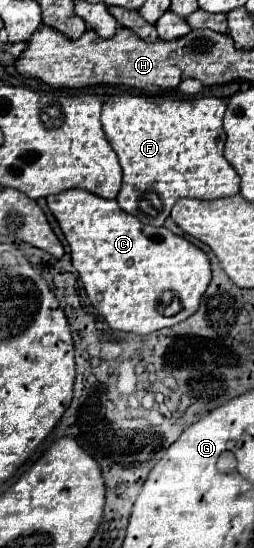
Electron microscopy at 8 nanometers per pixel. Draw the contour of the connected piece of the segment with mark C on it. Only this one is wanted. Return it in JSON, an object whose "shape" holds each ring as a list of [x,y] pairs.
{"shape":[[[65,190],[61,194],[51,194],[47,198],[47,206],[57,218],[71,246],[73,266],[79,272],[93,308],[107,320],[113,330],[151,334],[155,330],[175,326],[197,312],[199,300],[211,280],[209,258],[203,250],[167,228],[141,224],[135,216],[123,212],[115,200],[99,198],[87,190]]]}

